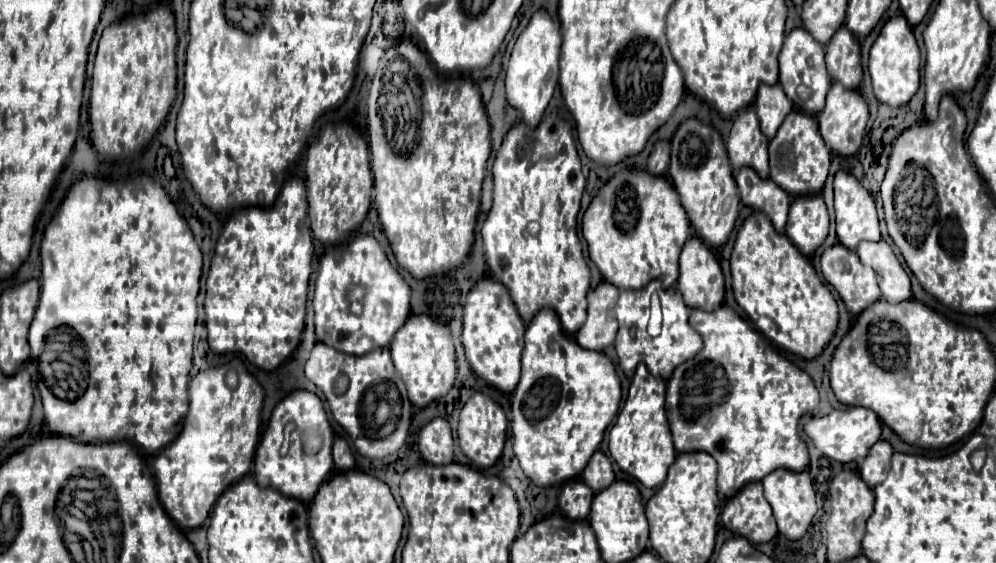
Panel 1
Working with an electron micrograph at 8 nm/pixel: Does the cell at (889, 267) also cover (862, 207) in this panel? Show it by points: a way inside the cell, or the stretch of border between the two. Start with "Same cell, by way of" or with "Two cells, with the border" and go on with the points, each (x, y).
Two cells, with the border (856, 251), (856, 248), (858, 247), (858, 244), (860, 244), (860, 242), (879, 242), (881, 239)

